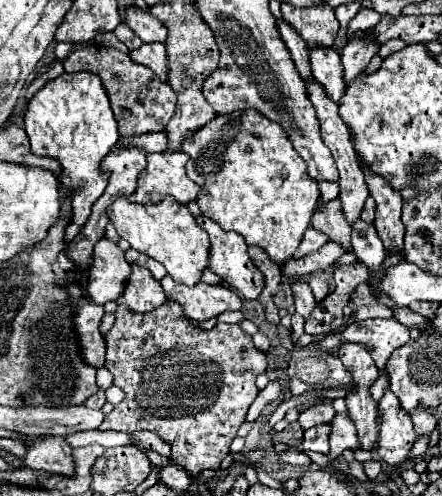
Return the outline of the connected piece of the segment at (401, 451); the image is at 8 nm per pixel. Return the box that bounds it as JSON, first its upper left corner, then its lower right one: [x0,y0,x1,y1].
[378,392,416,468]

